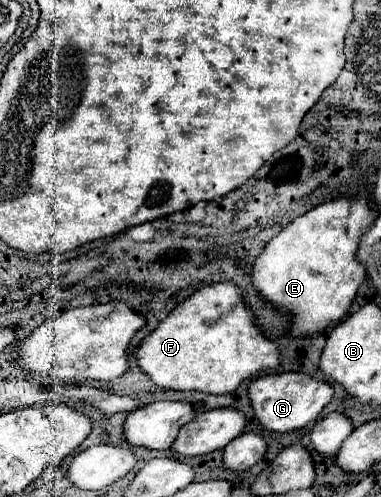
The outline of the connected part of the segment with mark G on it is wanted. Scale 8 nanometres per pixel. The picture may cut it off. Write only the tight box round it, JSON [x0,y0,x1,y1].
[248,372,334,434]

